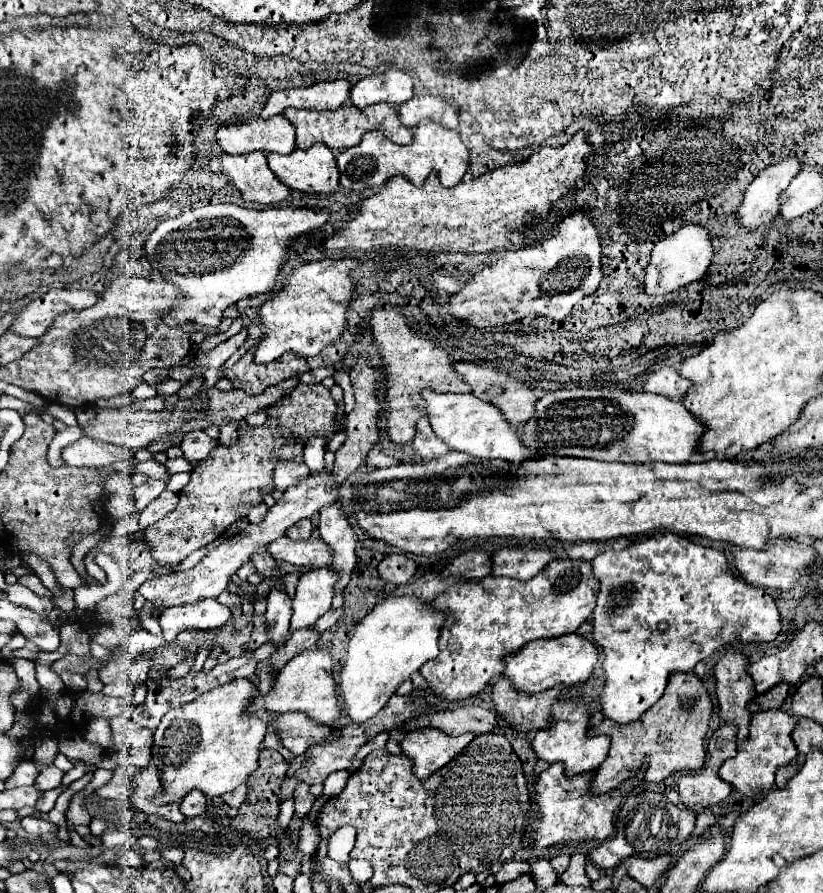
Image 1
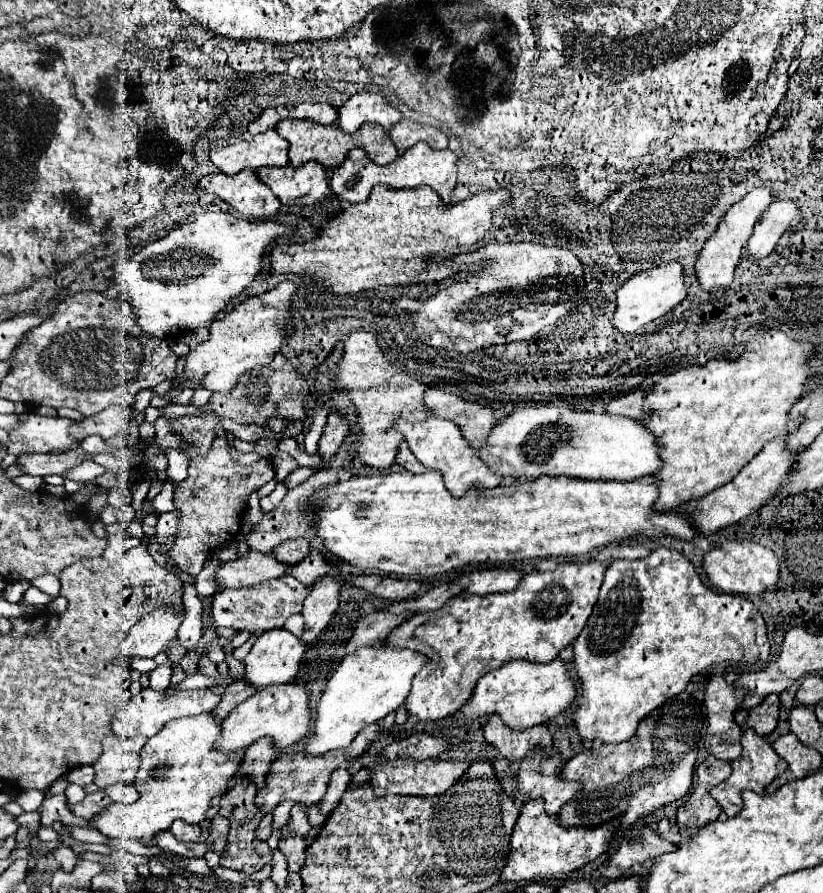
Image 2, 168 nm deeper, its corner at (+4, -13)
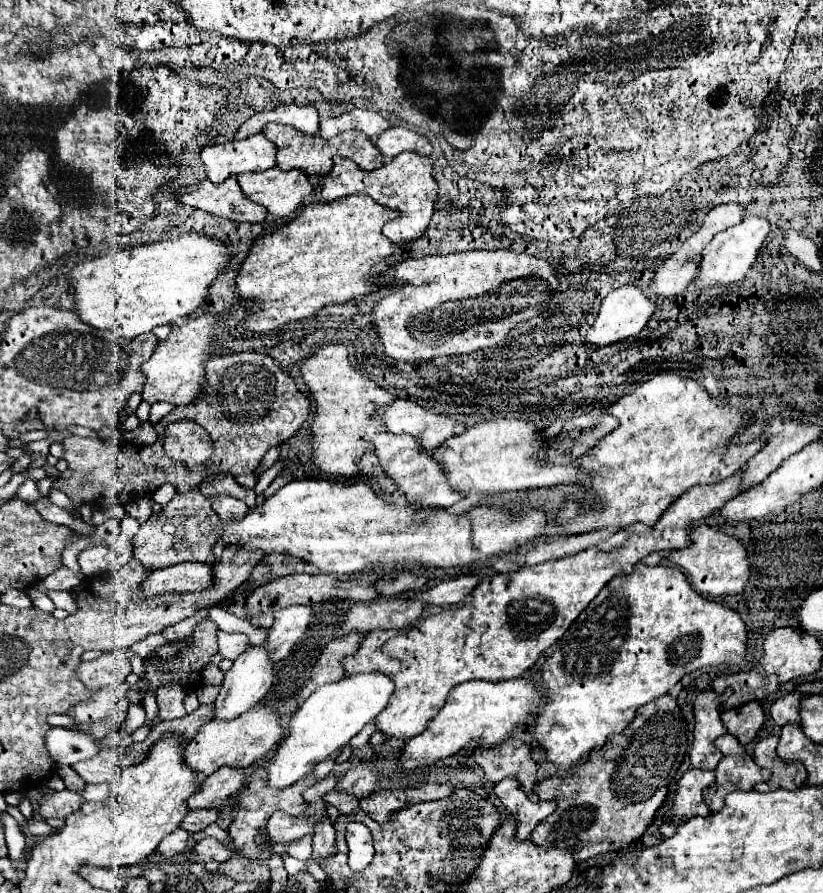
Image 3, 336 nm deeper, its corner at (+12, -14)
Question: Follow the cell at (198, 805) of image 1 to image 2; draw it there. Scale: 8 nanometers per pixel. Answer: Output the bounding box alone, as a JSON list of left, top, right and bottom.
[170,821,200,843]

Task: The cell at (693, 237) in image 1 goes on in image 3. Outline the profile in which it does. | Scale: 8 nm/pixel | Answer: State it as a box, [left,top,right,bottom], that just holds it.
[586,284,656,346]

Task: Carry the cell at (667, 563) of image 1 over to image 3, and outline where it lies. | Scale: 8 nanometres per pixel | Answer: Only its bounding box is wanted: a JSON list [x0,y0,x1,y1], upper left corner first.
[534,562,748,772]

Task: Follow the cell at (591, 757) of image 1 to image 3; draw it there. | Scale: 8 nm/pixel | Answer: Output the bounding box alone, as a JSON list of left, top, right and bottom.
[494,778,556,840]

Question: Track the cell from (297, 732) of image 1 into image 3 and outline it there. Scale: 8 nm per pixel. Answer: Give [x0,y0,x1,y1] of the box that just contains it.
[188,766,246,808]

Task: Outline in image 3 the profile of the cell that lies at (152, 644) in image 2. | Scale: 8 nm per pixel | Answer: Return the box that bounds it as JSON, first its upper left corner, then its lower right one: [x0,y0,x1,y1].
[76,648,134,690]

